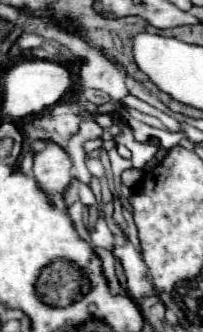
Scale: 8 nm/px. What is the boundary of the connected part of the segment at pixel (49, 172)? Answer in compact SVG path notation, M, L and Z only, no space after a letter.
M47 142L45 150L35 154L33 174L47 196L61 196L71 184L71 160L61 146Z

